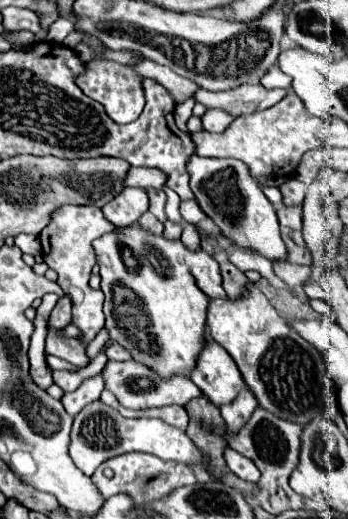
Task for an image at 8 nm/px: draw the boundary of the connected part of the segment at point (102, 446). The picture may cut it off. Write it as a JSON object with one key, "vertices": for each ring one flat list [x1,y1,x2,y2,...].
{"vertices":[[93,401,89,403,75,419,71,427,71,443,69,443,69,455,73,463,89,477,95,473,95,469,117,455,129,453,129,451,143,451,157,455,159,459,167,461,181,461,187,465,195,465,197,469,205,469,205,457,197,451,197,447,191,443,187,435,183,435,181,429,163,423,161,419,127,419,117,409]]}

